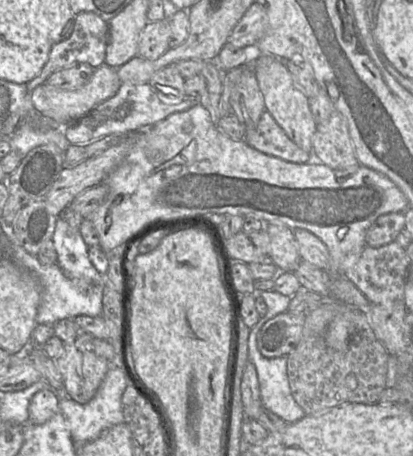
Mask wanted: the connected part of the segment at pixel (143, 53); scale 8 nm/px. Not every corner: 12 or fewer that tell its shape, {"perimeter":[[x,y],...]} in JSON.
{"perimeter":[[166,18],[149,22],[138,56],[156,60],[169,48]]}

